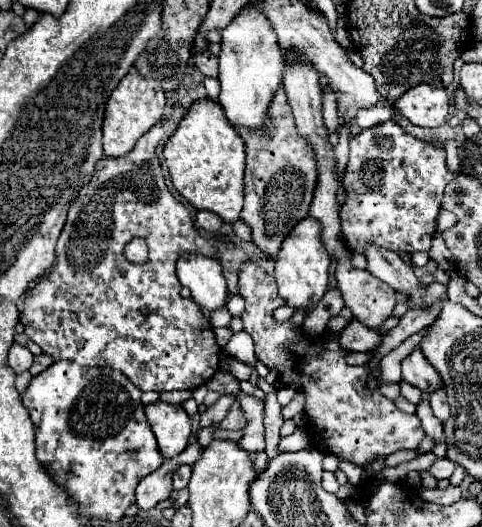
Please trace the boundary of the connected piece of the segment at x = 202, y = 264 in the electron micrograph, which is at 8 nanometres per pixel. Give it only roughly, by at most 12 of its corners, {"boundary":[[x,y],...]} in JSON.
{"boundary":[[181,255],[177,277],[207,311],[227,303],[217,259]]}

